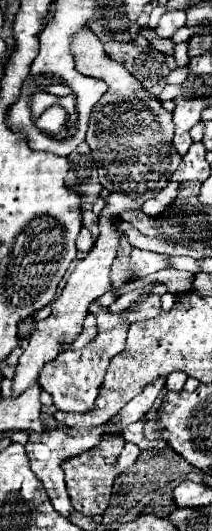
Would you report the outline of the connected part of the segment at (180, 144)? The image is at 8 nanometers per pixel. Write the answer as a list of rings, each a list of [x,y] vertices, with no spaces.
[[[191,133],[175,135],[175,139],[173,139],[173,145],[175,145],[175,149],[179,151],[179,155],[181,155],[181,157],[187,153],[187,149],[191,147],[191,143],[193,143],[193,137],[191,137]]]

